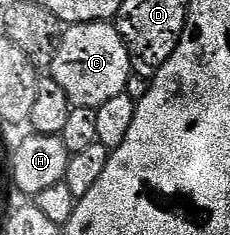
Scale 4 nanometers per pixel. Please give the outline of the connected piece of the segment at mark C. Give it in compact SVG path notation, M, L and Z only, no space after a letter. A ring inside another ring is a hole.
M75 22L62 31L58 50L48 63L53 85L66 93L71 107L91 106L97 108L108 104L112 96L127 93L132 67L130 53L117 25L104 22Z

